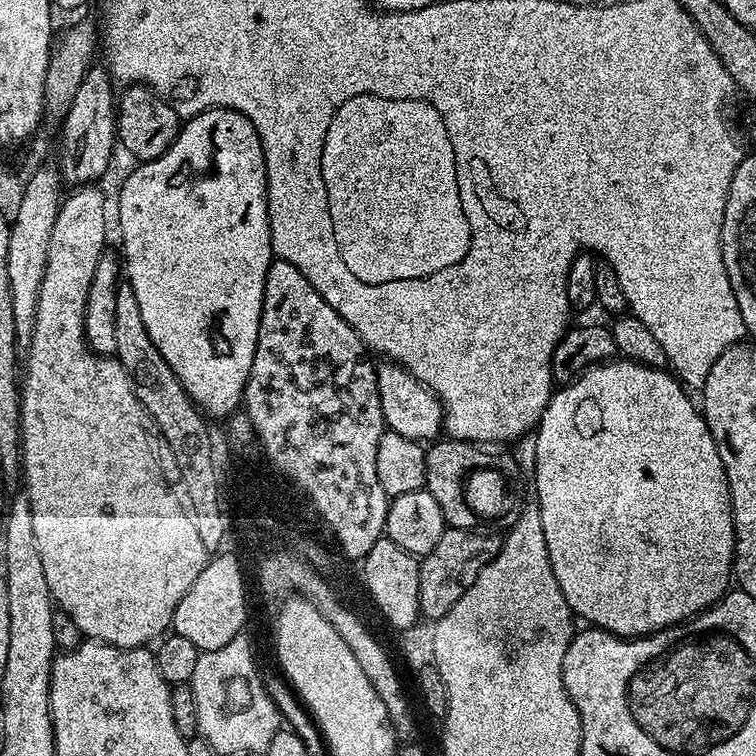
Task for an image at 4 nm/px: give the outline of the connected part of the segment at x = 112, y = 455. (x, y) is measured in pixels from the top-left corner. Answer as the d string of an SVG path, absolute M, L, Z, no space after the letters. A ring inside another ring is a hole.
M80 186L63 197L60 201L60 209L56 215L54 226L50 230L50 254L46 258L46 274L42 278L42 290L38 294L38 314L34 322L34 338L28 349L28 369L22 372L22 387L20 388L20 434L22 437L22 488L30 502L30 510L34 514L34 539L38 541L38 554L42 557L42 571L46 574L46 582L48 588L52 591L52 599L55 607L61 612L65 612L70 618L74 618L74 626L78 626L78 630L90 640L99 640L101 644L113 644L115 648L143 648L151 645L151 640L163 637L169 631L172 623L172 615L178 606L178 602L182 602L182 598L186 594L186 590L190 590L190 586L194 586L194 578L198 578L198 574L202 574L205 564L210 559L210 553L207 548L202 546L202 538L198 538L198 530L194 530L194 522L192 521L189 509L180 505L180 500L174 493L168 489L168 484L164 481L164 476L160 473L160 460L156 457L156 448L152 445L153 433L150 429L153 427L154 421L150 413L144 409L142 402L138 402L138 398L132 389L130 378L126 374L126 370L120 364L119 360L111 356L100 356L89 348L86 338L84 337L84 315L86 314L86 298L90 290L90 278L94 278L94 266L98 266L98 258L106 250L104 239L108 236L108 216L104 213L104 196L99 192L96 186Z

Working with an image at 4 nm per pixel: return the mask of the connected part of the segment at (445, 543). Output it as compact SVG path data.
M445 527L442 538L438 538L438 546L420 560L420 614L425 621L441 620L450 606L470 590L480 571L500 553L501 537L486 533L484 530Z

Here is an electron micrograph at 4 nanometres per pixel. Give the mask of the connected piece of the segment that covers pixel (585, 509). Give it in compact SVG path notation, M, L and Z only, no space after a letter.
M616 358L596 365L576 377L570 384L553 391L552 400L542 414L536 436L536 496L542 514L542 530L546 534L546 550L550 554L550 566L566 602L577 617L580 616L593 628L601 628L616 636L639 638L651 636L664 628L672 628L686 620L699 616L705 608L711 608L729 591L728 576L734 572L736 531L732 529L732 495L728 479L718 454L718 446L704 420L703 411L687 396L685 385L671 371L639 364L633 359Z

